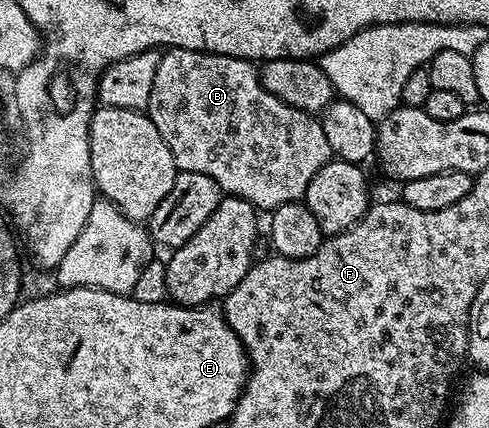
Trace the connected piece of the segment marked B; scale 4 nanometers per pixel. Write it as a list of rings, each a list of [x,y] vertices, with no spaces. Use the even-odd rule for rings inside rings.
[[[184,47],[164,50],[159,57],[157,74],[153,77],[153,93],[149,93],[145,113],[153,121],[153,125],[157,125],[157,133],[161,133],[161,137],[165,137],[165,145],[169,145],[169,153],[173,153],[173,161],[179,171],[205,173],[209,177],[213,177],[213,181],[217,181],[220,192],[249,201],[256,209],[263,210],[264,207],[264,212],[267,213],[286,203],[300,202],[306,196],[309,181],[313,181],[315,174],[333,158],[322,122],[316,116],[293,109],[289,105],[285,105],[285,101],[273,97],[273,93],[269,93],[261,85],[259,67],[252,60],[239,59],[235,55],[212,55],[205,51],[190,51]]]

